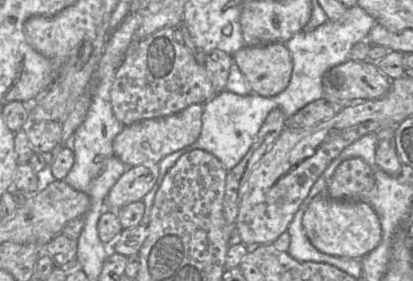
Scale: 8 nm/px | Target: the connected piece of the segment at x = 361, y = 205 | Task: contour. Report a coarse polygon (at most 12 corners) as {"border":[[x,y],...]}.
{"border":[[317,194],[302,226],[317,250],[361,259],[382,240],[368,202]]}

